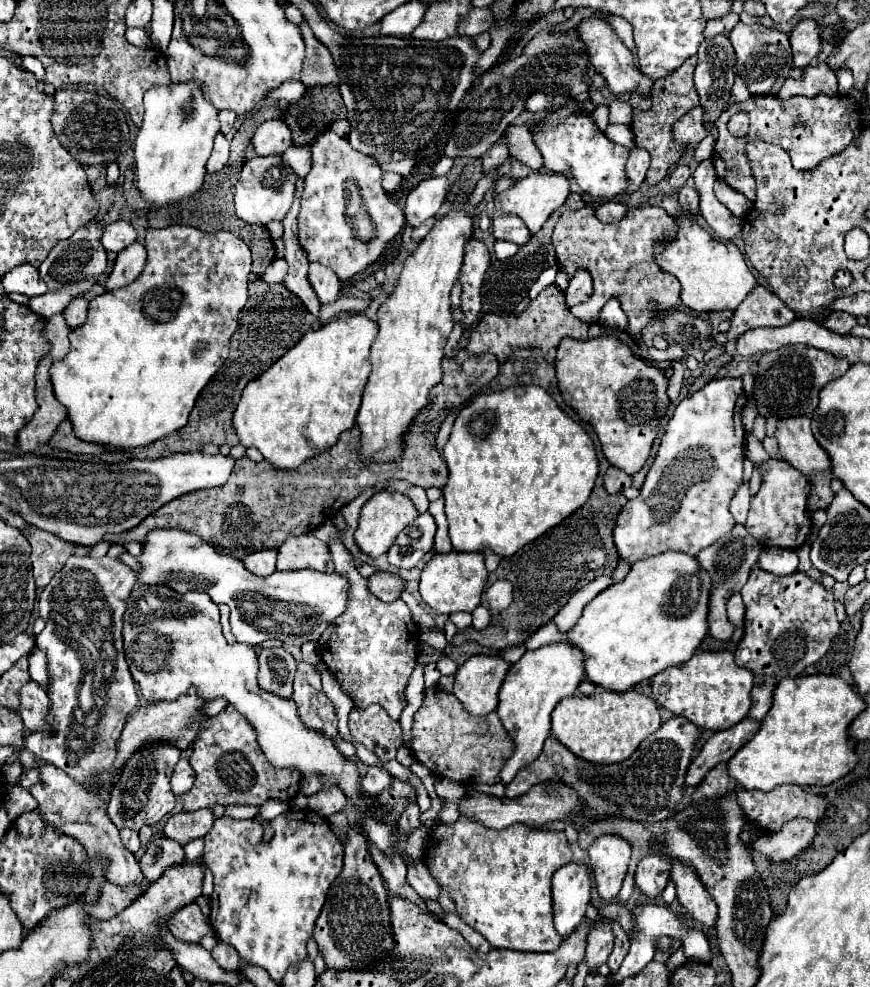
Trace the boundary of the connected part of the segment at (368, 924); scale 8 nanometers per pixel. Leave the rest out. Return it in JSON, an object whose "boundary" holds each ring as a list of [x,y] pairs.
{"boundary":[[[348,827],[344,833],[340,831],[340,837],[344,839],[344,869],[328,889],[326,903],[314,925],[314,939],[330,969],[368,969],[372,961],[382,959],[388,951],[384,947],[392,947],[386,887],[372,861],[366,839],[354,827]]]}

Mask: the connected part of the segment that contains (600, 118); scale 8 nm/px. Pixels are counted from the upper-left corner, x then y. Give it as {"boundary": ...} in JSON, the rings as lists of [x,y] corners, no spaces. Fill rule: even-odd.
{"boundary":[[[598,105],[592,111],[592,119],[596,121],[596,125],[598,125],[600,131],[606,131],[606,127],[608,127],[608,105]]]}

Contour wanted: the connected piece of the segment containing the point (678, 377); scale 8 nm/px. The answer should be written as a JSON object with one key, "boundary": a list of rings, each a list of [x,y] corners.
{"boundary":[[[672,361],[672,377],[670,377],[670,385],[668,385],[668,397],[670,401],[676,401],[680,395],[680,387],[682,387],[682,375],[684,375],[684,367],[680,361]]]}

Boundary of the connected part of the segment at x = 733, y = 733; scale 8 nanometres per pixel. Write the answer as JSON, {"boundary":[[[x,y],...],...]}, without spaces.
{"boundary":[[[746,717],[744,721],[736,723],[734,727],[714,733],[702,747],[700,755],[692,761],[688,775],[686,775],[686,785],[688,787],[698,785],[712,767],[716,767],[722,761],[730,761],[730,757],[734,757],[734,753],[744,743],[748,743],[758,731],[760,731],[760,721]]]}

